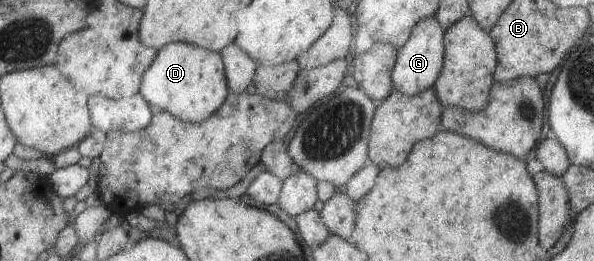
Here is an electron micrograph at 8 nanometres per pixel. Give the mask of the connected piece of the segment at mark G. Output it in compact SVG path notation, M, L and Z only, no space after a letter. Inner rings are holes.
M434 16L418 20L412 26L407 42L396 51L395 64L390 74L393 91L411 98L433 86L444 65L443 35L444 30Z

